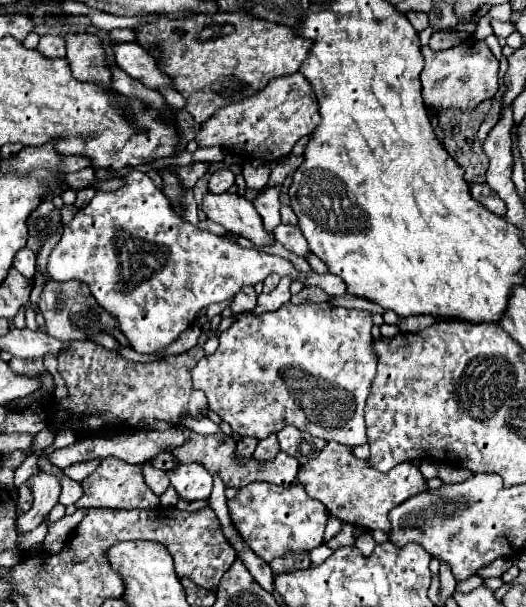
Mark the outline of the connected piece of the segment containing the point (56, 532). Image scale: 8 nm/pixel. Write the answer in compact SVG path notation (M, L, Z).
M78 509L76 513L64 515L60 521L50 525L50 531L44 539L44 551L48 551L50 555L58 555L68 540L68 533L84 519L86 513L88 509Z

